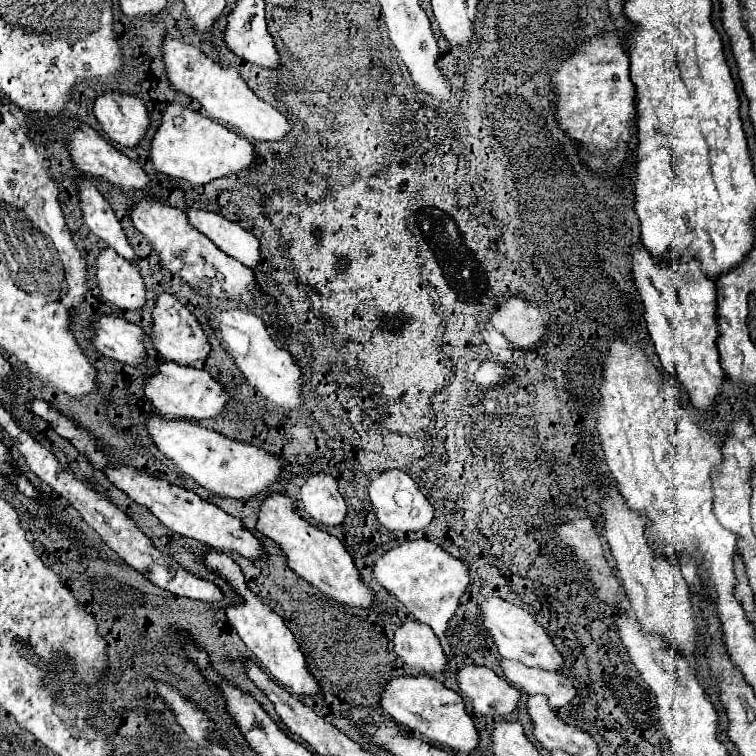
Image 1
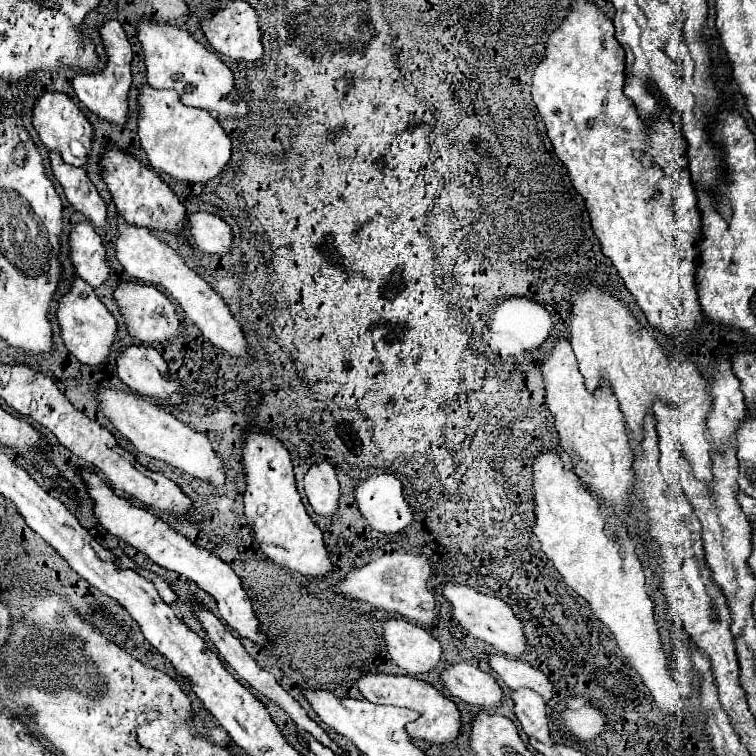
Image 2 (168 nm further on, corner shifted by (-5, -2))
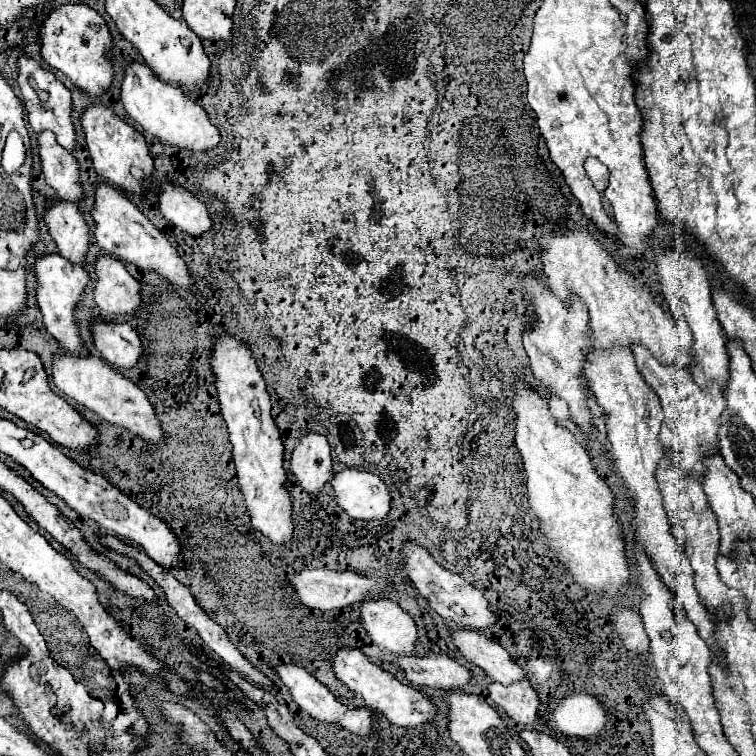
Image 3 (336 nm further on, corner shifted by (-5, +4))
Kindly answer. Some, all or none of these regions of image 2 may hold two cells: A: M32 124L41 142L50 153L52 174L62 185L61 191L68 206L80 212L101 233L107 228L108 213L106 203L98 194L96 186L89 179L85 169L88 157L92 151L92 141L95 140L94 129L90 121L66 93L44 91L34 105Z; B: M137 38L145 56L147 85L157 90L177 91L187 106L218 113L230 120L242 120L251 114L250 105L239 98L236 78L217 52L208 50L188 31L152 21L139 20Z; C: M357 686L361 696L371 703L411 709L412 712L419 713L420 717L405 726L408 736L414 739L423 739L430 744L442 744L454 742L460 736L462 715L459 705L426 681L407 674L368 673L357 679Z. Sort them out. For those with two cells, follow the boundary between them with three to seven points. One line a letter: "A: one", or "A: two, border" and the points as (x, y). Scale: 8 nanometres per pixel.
A: two, border (51, 152), (56, 151), (68, 164), (84, 168)
B: one
C: one

